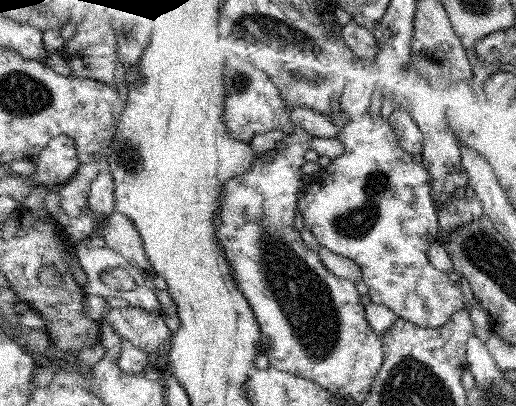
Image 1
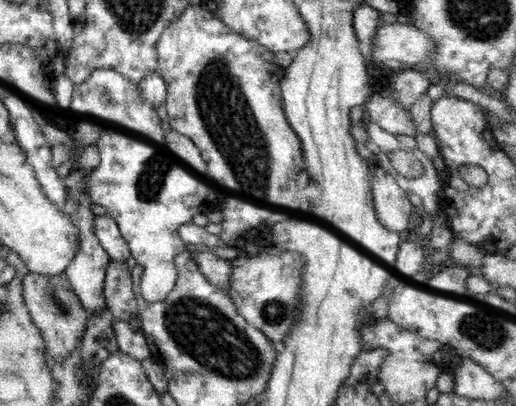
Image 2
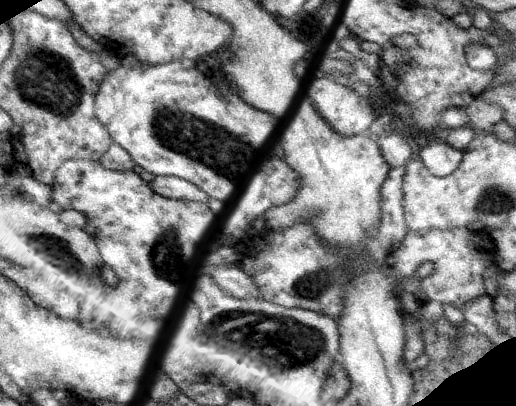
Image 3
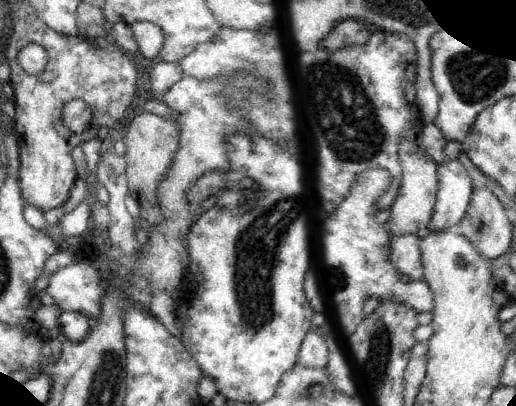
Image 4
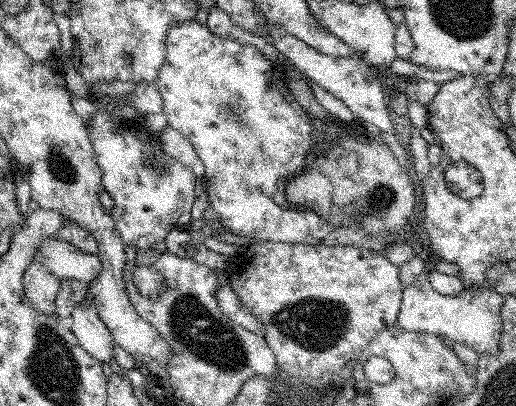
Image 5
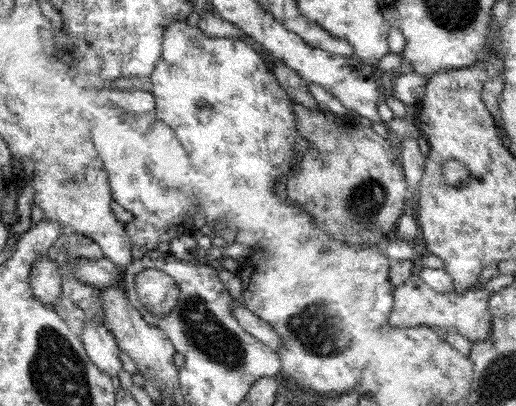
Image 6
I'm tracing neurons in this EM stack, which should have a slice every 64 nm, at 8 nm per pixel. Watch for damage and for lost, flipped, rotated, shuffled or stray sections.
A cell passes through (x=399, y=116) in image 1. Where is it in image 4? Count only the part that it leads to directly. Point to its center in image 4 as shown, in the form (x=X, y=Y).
(x=405, y=256)

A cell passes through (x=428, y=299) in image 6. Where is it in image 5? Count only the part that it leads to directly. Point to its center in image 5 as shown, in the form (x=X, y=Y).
(x=474, y=318)

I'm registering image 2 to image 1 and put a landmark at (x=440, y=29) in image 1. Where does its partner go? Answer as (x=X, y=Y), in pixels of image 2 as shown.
(x=50, y=337)

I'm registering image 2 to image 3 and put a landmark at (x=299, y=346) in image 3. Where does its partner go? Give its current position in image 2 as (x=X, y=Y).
(x=237, y=359)

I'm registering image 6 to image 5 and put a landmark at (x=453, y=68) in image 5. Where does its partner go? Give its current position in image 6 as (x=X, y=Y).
(x=446, y=62)

